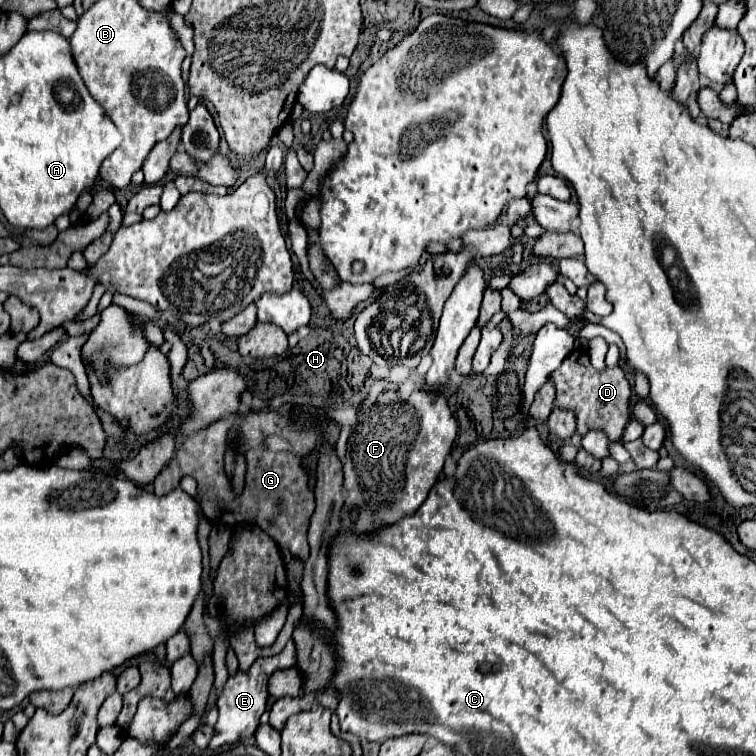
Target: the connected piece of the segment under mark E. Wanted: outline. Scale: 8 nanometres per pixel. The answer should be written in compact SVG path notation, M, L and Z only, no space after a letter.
M288 640L288 644L284 646L284 650L280 654L268 656L268 658L258 658L254 660L254 664L250 666L248 672L238 672L236 676L230 676L220 698L218 698L218 722L214 726L214 738L210 742L210 750L220 748L222 744L234 744L246 738L252 738L258 724L260 724L260 716L266 712L266 704L268 704L268 692L266 692L266 682L268 678L276 672L296 665L296 646L292 640Z

